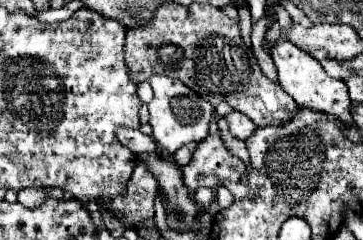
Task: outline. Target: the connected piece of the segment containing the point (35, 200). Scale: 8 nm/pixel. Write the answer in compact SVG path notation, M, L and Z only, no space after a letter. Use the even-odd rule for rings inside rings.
M30 187L30 189L22 189L18 193L18 201L24 203L26 207L36 207L46 199L48 199L48 189L46 187Z

